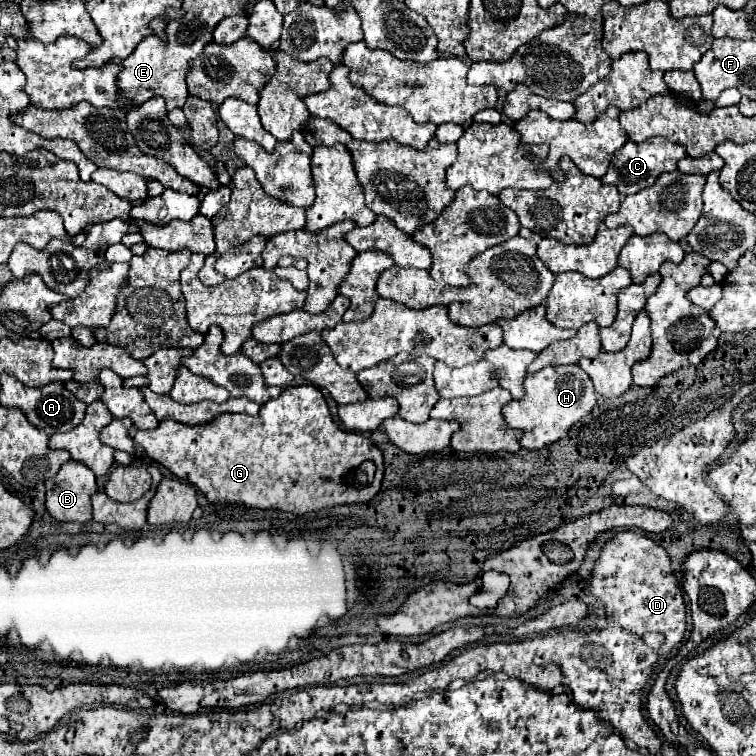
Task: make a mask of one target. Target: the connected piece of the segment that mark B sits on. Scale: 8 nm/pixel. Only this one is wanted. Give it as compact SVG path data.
M67 461L59 473L45 483L47 499L45 507L57 521L79 521L91 519L91 495L97 491L95 473L79 461Z

